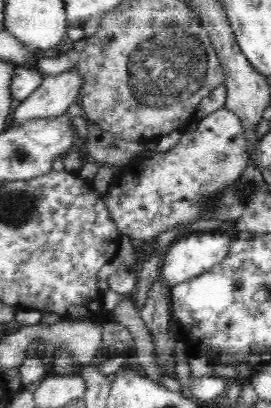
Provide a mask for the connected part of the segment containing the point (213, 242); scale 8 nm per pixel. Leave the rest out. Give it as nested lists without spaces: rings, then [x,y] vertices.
[[[220,234],[187,235],[172,242],[160,270],[171,287],[210,271],[222,262],[231,245],[230,236]]]

